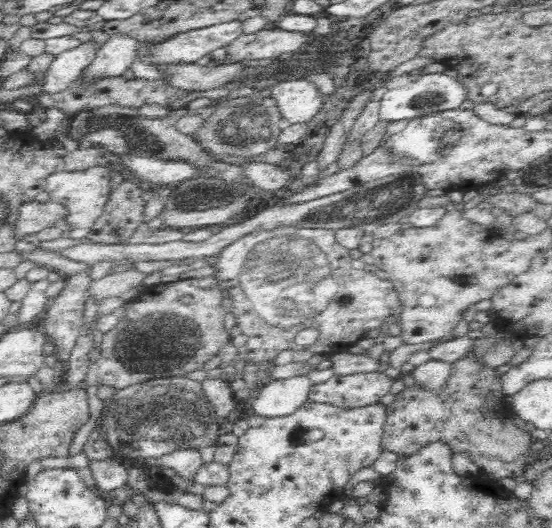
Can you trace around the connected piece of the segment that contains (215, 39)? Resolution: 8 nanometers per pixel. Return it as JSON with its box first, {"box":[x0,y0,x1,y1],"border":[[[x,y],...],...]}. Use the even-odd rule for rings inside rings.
{"box":[146,21,243,63],"border":[[[228,21],[223,23],[213,24],[204,28],[199,28],[184,34],[177,34],[175,37],[168,39],[151,46],[151,52],[146,57],[150,63],[156,59],[156,61],[162,61],[163,63],[175,63],[175,61],[182,61],[183,63],[195,63],[198,58],[211,53],[211,51],[219,47],[227,47],[235,41],[238,37],[243,35],[243,29],[241,28],[242,21]]]}

